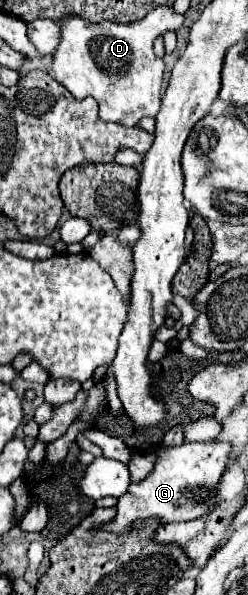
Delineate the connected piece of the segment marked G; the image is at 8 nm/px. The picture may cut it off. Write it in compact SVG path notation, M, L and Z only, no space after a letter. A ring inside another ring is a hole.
M211 441L211 443L185 443L181 447L163 445L157 453L153 471L141 483L131 483L127 493L119 497L117 515L105 529L113 533L127 531L133 521L159 517L163 523L179 523L201 519L215 507L217 485L225 473L227 459L231 455L231 443ZM203 505L203 507L199 507Z

